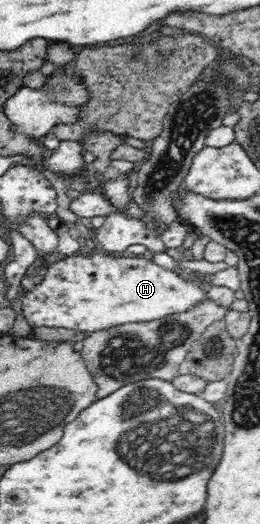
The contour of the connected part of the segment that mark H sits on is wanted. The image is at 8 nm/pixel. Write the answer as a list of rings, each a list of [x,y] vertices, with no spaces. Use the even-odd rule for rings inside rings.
[[[93,249],[89,254],[81,253],[81,255],[71,255],[71,257],[56,257],[55,261],[53,261],[51,265],[47,266],[46,273],[44,274],[42,281],[37,284],[32,291],[28,291],[25,297],[23,297],[21,311],[31,329],[34,327],[63,327],[63,329],[73,329],[73,331],[77,331],[77,333],[81,336],[88,332],[93,333],[124,323],[155,321],[161,319],[161,317],[189,311],[189,309],[191,309],[193,305],[197,305],[199,301],[207,300],[207,297],[208,294],[201,289],[201,282],[197,281],[197,279],[191,277],[185,279],[185,277],[177,274],[177,272],[173,272],[173,270],[169,270],[169,268],[165,269],[165,267],[155,264],[154,262],[147,261],[147,259],[143,259],[142,256],[137,256],[136,258],[112,257],[111,255],[105,255],[103,252]]]

